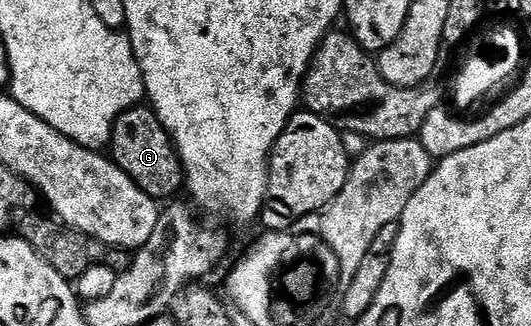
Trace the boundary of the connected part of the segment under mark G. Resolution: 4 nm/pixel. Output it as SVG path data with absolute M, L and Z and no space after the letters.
M150 107L126 109L115 120L115 126L111 129L109 156L121 167L121 171L125 171L125 175L129 175L129 179L133 179L133 183L150 197L171 197L184 184L179 152L176 151L165 127L159 122L159 116Z

